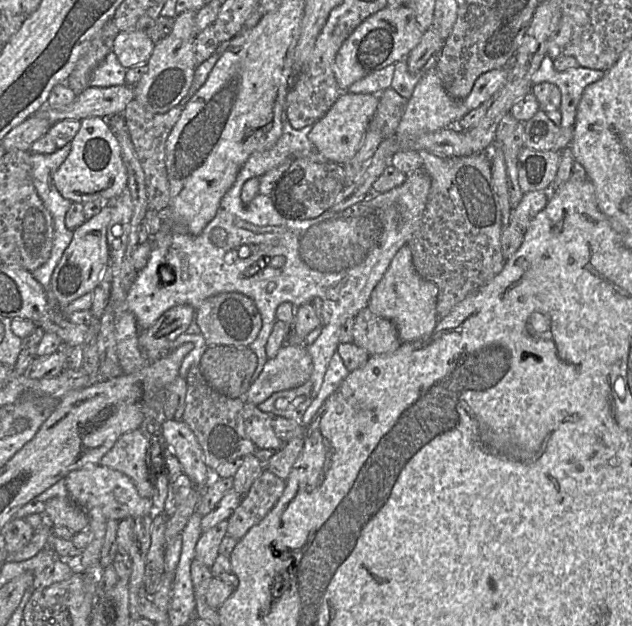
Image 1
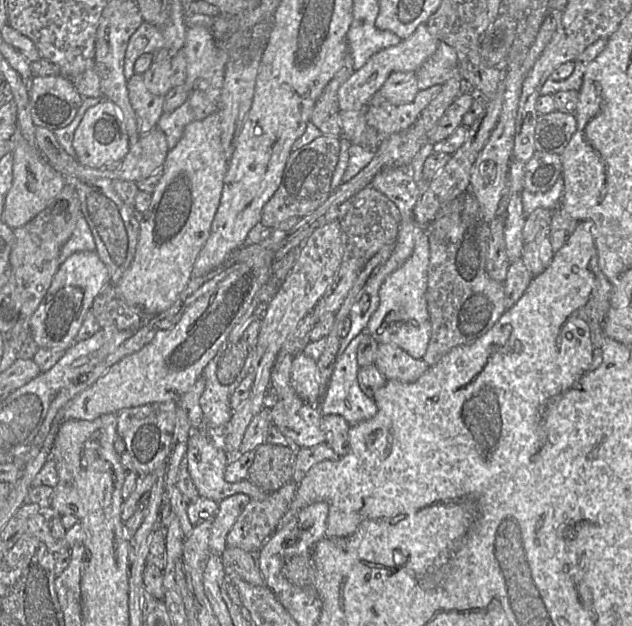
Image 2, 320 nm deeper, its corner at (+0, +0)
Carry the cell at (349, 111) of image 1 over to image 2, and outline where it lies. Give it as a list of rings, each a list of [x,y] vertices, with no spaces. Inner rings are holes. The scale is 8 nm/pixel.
[[[421,23],[406,39],[393,46],[374,53],[366,63],[338,89],[338,107],[340,111],[360,111],[366,109],[373,96],[379,91],[387,78],[394,72],[417,71],[417,69],[435,52],[439,41],[429,32],[426,23]]]

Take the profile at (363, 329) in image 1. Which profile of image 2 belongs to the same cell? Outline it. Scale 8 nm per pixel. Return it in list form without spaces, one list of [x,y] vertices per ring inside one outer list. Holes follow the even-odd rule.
[[[380,343],[374,365],[387,380],[412,383],[418,380],[429,365],[415,359],[395,344]]]

